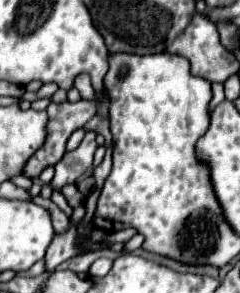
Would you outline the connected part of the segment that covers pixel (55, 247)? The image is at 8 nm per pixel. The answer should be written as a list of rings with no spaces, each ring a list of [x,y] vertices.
[[[71,226],[67,234],[55,236],[55,240],[51,242],[51,246],[45,254],[45,272],[53,272],[61,262],[65,262],[65,260],[83,252],[75,246],[75,236],[77,236],[75,226]]]

